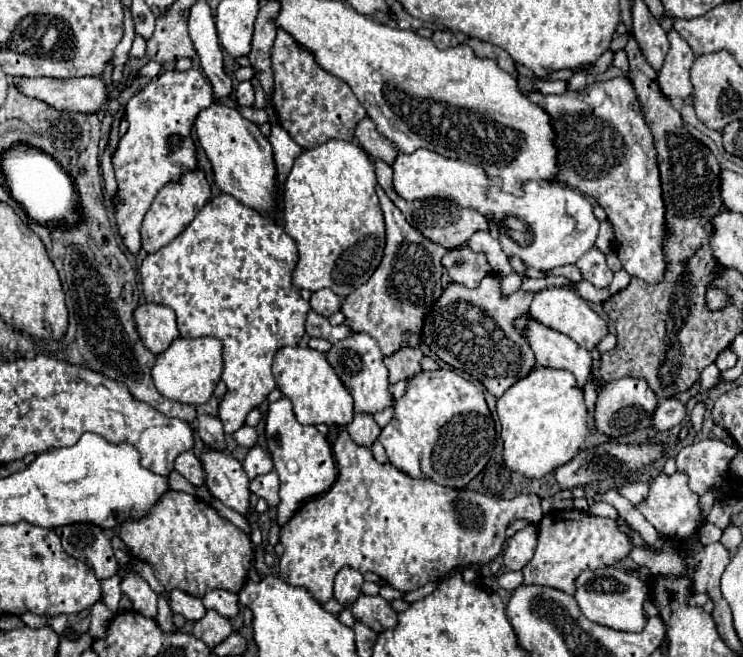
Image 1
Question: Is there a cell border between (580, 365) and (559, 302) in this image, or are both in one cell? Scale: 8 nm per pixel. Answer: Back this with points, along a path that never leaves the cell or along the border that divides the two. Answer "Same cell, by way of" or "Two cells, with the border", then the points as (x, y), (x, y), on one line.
Two cells, with the border (533, 320), (540, 322), (547, 328), (552, 328), (557, 330), (557, 332), (566, 334), (569, 338), (572, 338), (574, 343), (591, 351)

